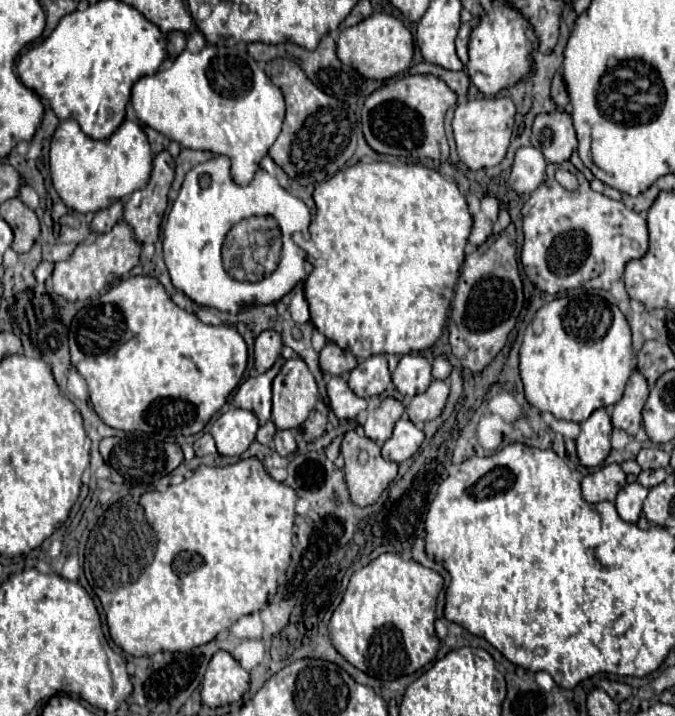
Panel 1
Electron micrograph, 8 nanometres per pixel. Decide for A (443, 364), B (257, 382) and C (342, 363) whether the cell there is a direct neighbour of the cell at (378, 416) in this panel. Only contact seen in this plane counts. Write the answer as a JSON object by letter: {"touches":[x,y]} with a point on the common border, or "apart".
{"A":"apart","B":"apart","C":"apart"}

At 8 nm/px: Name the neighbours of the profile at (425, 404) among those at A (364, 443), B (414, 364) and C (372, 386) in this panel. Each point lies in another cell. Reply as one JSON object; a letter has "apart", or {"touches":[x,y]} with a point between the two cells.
{"A":"apart","B":{"touches":[422,392]},"C":"apart"}

